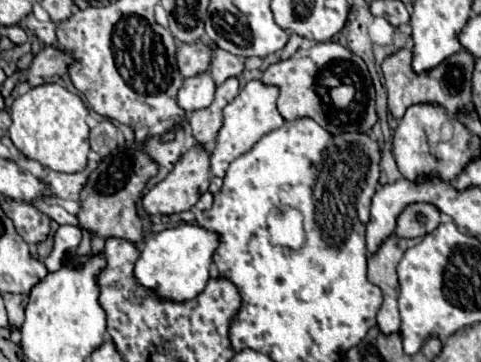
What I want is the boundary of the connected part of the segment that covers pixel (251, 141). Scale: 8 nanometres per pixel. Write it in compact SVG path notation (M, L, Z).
M247 81L245 87L239 91L239 95L223 109L223 127L217 135L217 145L211 153L211 173L215 177L223 177L229 163L241 157L245 151L249 151L263 135L269 131L275 131L283 125L283 117L279 115L275 101L277 101L279 89L275 85L265 85L263 81Z

